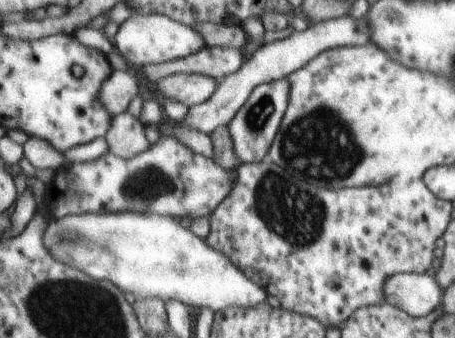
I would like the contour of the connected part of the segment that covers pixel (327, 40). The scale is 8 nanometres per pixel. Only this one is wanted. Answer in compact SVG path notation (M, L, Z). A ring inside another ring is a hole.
M348 16L328 19L328 21L322 21L322 23L307 27L303 31L292 31L288 37L274 43L267 43L264 47L258 49L250 58L250 61L246 61L237 72L219 80L218 89L210 99L200 105L191 107L188 117L184 121L177 121L174 124L178 127L198 129L206 135L212 135L218 127L230 125L230 121L236 117L238 111L242 109L254 89L259 85L286 78L296 69L304 67L312 57L316 57L324 49L335 48L336 46L362 47L368 42L370 42L370 27L368 27L368 21L364 19L364 16L360 19L352 19Z

